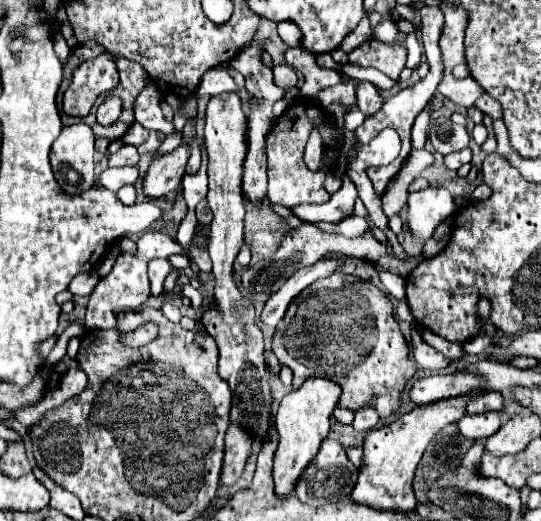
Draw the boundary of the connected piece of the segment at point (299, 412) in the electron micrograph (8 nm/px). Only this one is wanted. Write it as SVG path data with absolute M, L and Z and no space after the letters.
M325 378L307 380L303 388L289 392L281 400L275 416L275 426L279 432L279 446L275 450L275 466L273 466L277 496L285 498L293 494L303 470L317 456L321 442L329 436L329 416L337 408L337 400L339 400L339 386L331 384L331 380L325 380Z

